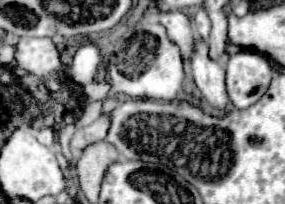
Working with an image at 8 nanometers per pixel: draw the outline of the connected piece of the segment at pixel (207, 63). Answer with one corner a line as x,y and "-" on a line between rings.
198,41
194,47
194,57
190,63
190,75
200,89
204,101
218,109
224,111
228,107
228,93
226,93
226,83
224,83
224,67
218,61
210,61
208,57
208,45
204,41

